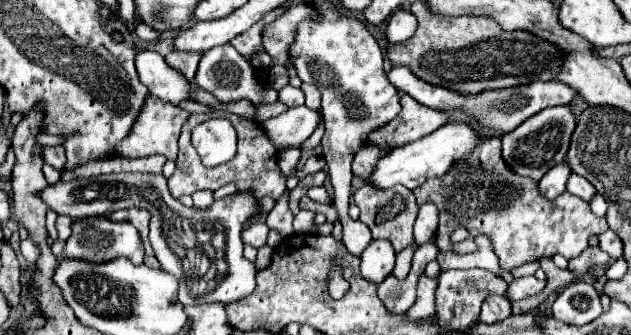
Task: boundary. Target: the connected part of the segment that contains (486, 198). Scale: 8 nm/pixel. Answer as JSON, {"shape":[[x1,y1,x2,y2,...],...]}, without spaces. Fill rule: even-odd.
{"shape":[[506,172,504,182,492,176,462,176,456,180,456,188,428,192,428,200,440,208,440,224,436,232,440,250,454,250,458,254,474,252,476,236,484,234,490,238,492,250,506,272,524,262,540,260,544,256,552,258,554,254,562,254,566,260,572,260,588,248,590,236,600,236,608,230,606,218,596,216,586,200,570,192,560,194,556,200,542,200,534,180,522,180,520,176,510,176],[458,226,464,226,470,232,470,238,452,246,450,234]]}

